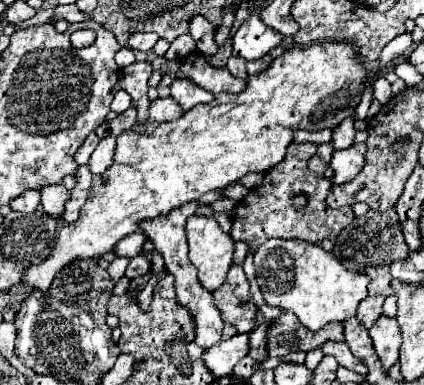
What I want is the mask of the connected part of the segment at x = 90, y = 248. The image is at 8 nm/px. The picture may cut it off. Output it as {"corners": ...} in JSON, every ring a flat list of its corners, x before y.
{"corners":[[322,42,310,46,296,46,278,56,268,70,258,76,248,78,248,86,240,94,216,94,214,102,198,104,184,112,182,118,160,124,152,134,126,132,118,136,118,146,114,154,114,164,98,176,92,176,90,198,80,210,80,218,58,230,56,248,38,266,30,266,24,272,22,282,28,288,46,292,52,284,56,272,76,258,98,258,104,252,112,252,114,244,124,236,140,232,138,222,148,218,166,216,170,210,198,200,202,194,224,188,230,182,238,182,248,172,266,172,280,164,286,156,288,144,292,144,294,130,334,130,344,118,352,116,356,120,356,106,362,98,362,88,368,82,370,72,358,58,350,42]]}

